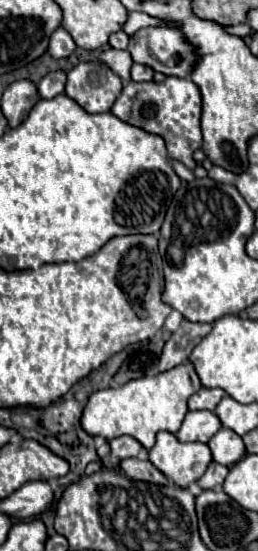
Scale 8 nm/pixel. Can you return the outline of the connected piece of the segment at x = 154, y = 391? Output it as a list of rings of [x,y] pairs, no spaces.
[[[184,362],[168,372],[162,372],[154,378],[138,378],[130,380],[120,388],[106,388],[98,390],[88,398],[88,404],[82,412],[80,424],[84,432],[90,436],[102,436],[104,440],[114,440],[122,434],[128,434],[136,438],[146,450],[154,446],[156,434],[166,432],[178,432],[182,426],[182,420],[188,412],[186,400],[200,390],[200,380],[192,368],[190,362]]]

